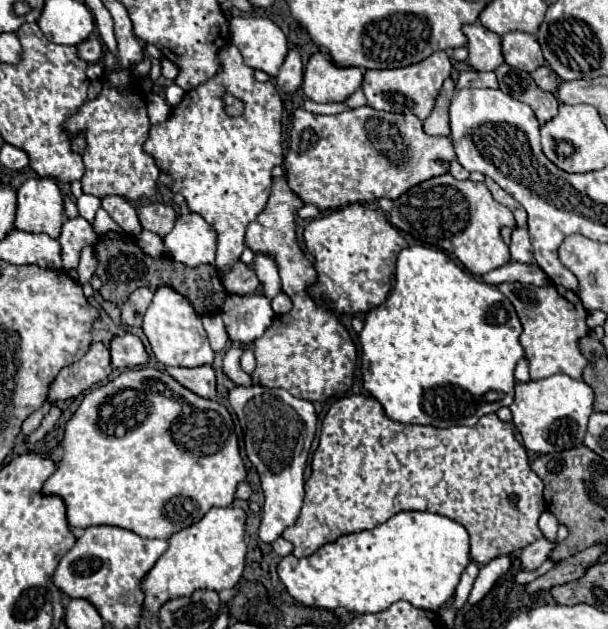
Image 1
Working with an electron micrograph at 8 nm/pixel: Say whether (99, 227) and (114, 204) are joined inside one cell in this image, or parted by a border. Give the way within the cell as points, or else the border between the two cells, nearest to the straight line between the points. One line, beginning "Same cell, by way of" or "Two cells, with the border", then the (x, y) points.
Two cells, with the border (101, 206), (106, 210), (106, 213), (108, 213), (108, 215), (121, 227), (122, 233)

